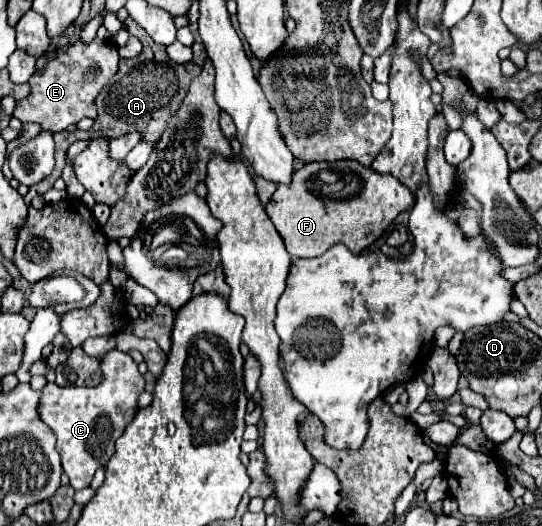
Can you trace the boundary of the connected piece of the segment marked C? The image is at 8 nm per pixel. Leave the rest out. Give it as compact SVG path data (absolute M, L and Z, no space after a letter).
M111 350L101 358L103 380L95 388L61 388L47 382L39 398L39 418L57 436L57 452L63 472L69 476L73 490L87 488L97 468L103 468L115 452L115 438L123 434L137 414L137 398L145 390L145 378L137 370L135 360L121 350Z

